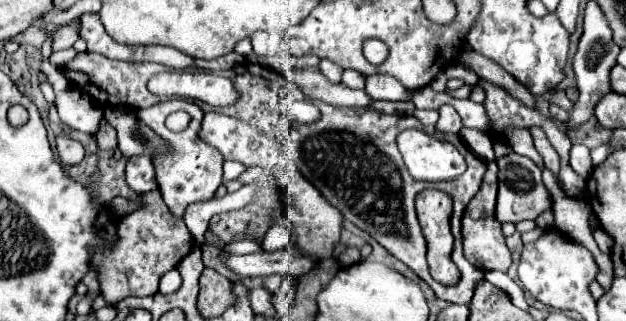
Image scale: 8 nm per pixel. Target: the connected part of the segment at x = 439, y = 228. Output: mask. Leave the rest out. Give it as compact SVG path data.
M425 188L423 192L417 194L415 198L415 206L417 206L417 216L419 216L419 224L423 228L423 235L427 240L426 258L429 260L429 268L431 268L431 276L443 284L455 284L455 280L459 278L459 270L451 264L451 250L453 250L454 238L451 236L451 228L449 228L449 218L453 212L453 202L449 198L449 194L435 190L435 188Z

